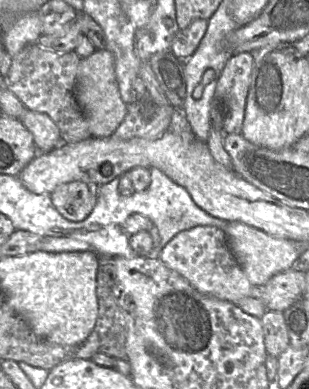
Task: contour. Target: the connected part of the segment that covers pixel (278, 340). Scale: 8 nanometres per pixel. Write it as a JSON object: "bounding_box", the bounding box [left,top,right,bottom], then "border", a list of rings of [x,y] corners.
{"bounding_box":[260,310,289,358],"border":[[[267,310],[260,318],[267,355],[275,358],[289,346],[283,312]]]}

